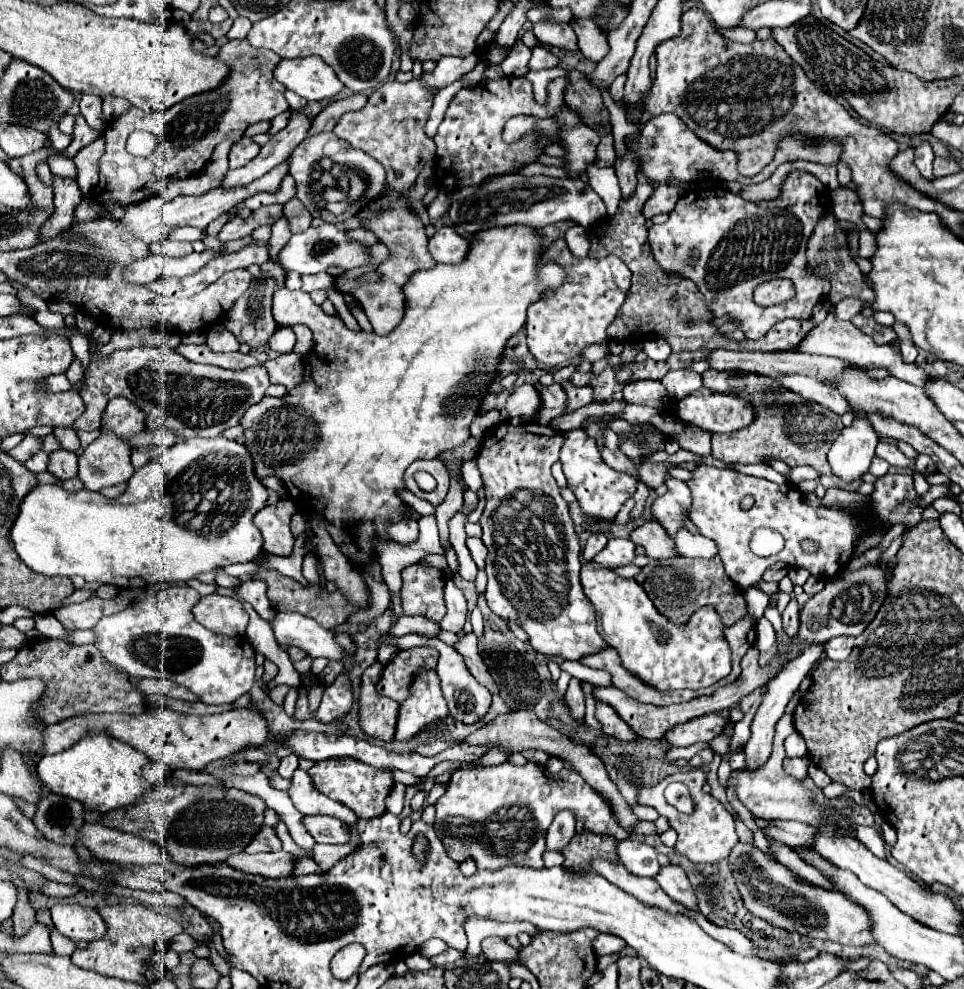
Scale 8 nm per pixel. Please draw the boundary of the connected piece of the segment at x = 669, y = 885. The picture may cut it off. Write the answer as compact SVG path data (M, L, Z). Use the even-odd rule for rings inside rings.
M673 864L661 866L661 870L653 878L673 900L687 904L687 908L697 910L697 898L695 898L693 888L687 880L687 874L681 866L673 866Z

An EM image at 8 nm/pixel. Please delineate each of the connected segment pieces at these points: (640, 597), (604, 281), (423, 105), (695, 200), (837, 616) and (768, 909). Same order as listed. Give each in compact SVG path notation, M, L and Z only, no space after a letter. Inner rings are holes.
M587 564L581 570L581 584L587 598L595 606L597 630L600 636L609 646L613 646L619 652L623 668L631 672L633 676L637 676L639 680L643 680L647 686L659 692L685 690L685 688L701 690L701 688L713 686L715 682L719 682L731 672L731 648L723 634L725 624L713 606L703 606L685 624L675 624L663 614L659 614L659 610L649 600L647 592L633 578L627 580L627 578L615 576L607 568L595 568Z
M564 238L552 242L543 253L543 262L557 262L571 271L567 282L527 308L527 346L531 354L547 366L575 360L585 346L605 342L607 326L615 320L631 286L631 270L621 258L607 256L603 260L577 260L565 242Z
M469 54L465 58L447 56L437 62L433 72L423 72L419 78L409 82L387 80L371 92L367 104L361 110L343 114L333 132L347 140L353 148L363 150L381 162L387 172L387 186L395 190L407 190L415 182L425 162L435 160L435 142L425 134L425 124L433 108L435 94L455 82L459 76L473 70L481 60L485 60L481 54Z
M803 170L789 172L779 196L773 200L743 200L723 186L695 188L679 198L665 224L649 228L649 244L663 270L691 278L705 294L707 306L715 316L729 314L733 320L741 320L745 338L757 340L779 320L807 320L815 302L827 296L829 282L805 272L807 240L827 206L829 188ZM773 278L793 280L797 294L788 302L763 308L755 304L753 290Z
M869 564L857 572L843 570L835 578L827 580L825 588L809 598L809 602L801 608L801 626L799 638L809 642L827 642L835 636L859 636L871 618L875 618L885 590L887 568L879 568L877 564Z
M739 844L727 860L745 908L761 920L767 920L787 932L799 932L809 938L833 940L849 946L865 946L875 942L869 934L869 918L865 916L865 910L851 902L845 894L801 880L791 868L783 866L751 844Z

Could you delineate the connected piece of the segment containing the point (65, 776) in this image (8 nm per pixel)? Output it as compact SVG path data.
M95 732L83 736L71 748L59 754L39 758L37 774L49 788L49 792L75 798L83 802L87 810L99 810L105 814L109 810L133 804L147 788L163 782L163 776L167 780L171 770L157 762L151 762L151 758L147 758L143 752L109 736L107 732Z

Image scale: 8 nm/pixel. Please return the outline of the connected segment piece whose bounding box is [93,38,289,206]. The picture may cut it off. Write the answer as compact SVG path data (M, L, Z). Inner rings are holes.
M243 38L223 44L217 58L229 66L229 74L215 90L185 98L163 112L143 112L135 106L129 106L127 112L107 124L103 130L107 150L99 160L99 184L93 190L93 198L97 202L113 200L129 206L137 202L139 194L161 194L165 190L165 178L189 178L199 174L219 142L237 142L247 126L261 120L271 120L289 108L283 96L285 86L273 78L273 66L279 62L275 52L253 48ZM133 130L147 130L159 138L161 144L151 158L137 158L125 150L127 136Z

